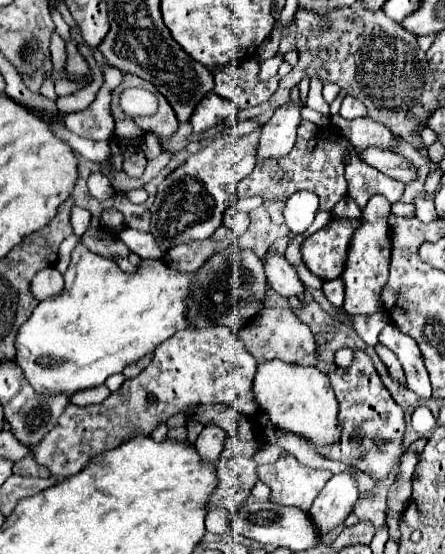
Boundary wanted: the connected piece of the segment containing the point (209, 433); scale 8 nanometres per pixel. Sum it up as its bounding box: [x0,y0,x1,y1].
[196,424,226,462]

